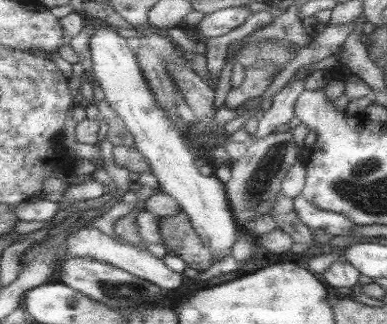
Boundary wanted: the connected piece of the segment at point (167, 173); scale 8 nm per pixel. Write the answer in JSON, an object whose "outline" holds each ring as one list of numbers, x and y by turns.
{"outline":[[94,28,86,43,90,51,92,76,102,90,103,102,123,122,126,132,133,138,133,147,146,161,162,193,176,201,192,230,198,234,204,246,208,246,213,258,222,260,230,254,238,234,224,184,213,174,203,176,198,173,192,150,183,144,179,132,174,128,174,117,156,105,148,90,133,42,122,38,110,28]]}

